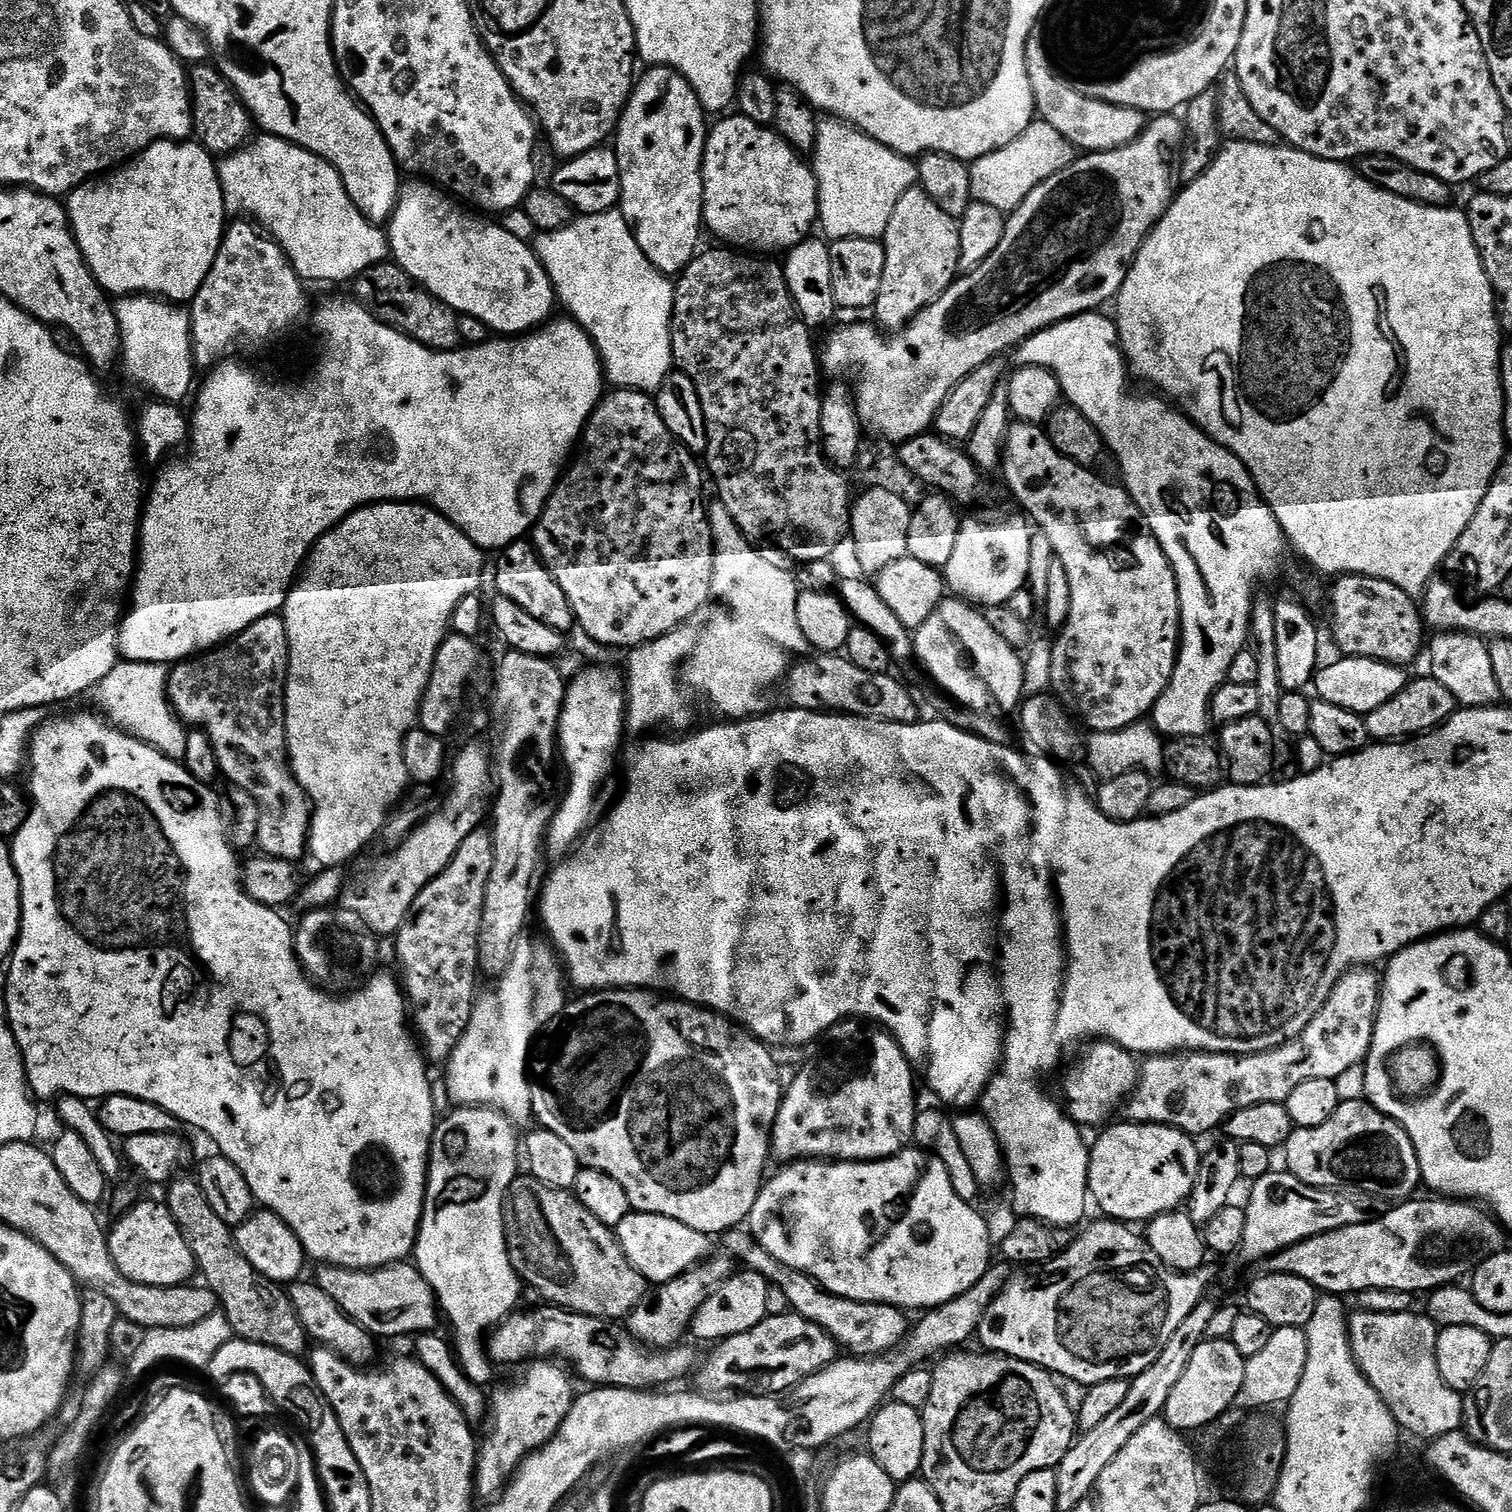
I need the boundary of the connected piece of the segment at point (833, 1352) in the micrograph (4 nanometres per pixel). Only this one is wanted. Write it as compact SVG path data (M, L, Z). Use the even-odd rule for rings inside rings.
M795 1314L787 1316L770 1316L758 1322L746 1334L731 1336L719 1341L716 1348L708 1356L708 1361L699 1365L695 1373L695 1387L704 1394L747 1394L749 1396L776 1396L787 1393L789 1390L810 1378L815 1372L821 1372L826 1366L830 1366L838 1358L838 1345L824 1330L814 1326L806 1318Z

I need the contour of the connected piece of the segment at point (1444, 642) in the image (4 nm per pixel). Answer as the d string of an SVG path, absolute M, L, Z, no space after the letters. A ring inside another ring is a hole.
M1441 632L1431 637L1430 652L1431 648L1431 679L1442 682L1442 686L1454 694L1459 705L1486 708L1501 699L1498 678L1494 676L1494 662L1490 662L1488 644L1481 637L1471 636L1469 632Z

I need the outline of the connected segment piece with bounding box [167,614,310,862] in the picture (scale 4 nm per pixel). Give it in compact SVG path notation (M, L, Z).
M277 614L267 616L266 618L258 618L258 622L254 622L250 626L246 626L246 630L242 630L230 640L224 641L223 644L206 652L199 653L187 660L179 661L171 665L168 673L167 697L174 713L175 719L192 730L205 732L210 738L210 742L214 746L214 754L220 763L220 770L223 779L229 780L233 789L240 789L250 794L257 803L258 822L256 830L255 847L263 855L273 856L279 860L299 861L300 855L305 855L308 842L308 822L310 819L310 801L308 793L304 791L304 787L296 781L296 775L292 772L292 765L288 759L288 735L286 734L286 722L284 721L284 688L288 684L288 639L286 638L286 626L284 625L283 615Z

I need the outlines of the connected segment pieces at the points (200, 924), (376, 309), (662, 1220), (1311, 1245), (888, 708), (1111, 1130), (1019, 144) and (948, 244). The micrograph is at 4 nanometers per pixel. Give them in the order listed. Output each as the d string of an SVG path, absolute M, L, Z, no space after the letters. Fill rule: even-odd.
M76 712L73 716L60 716L57 720L49 718L32 733L26 753L27 767L32 767L32 773L28 776L28 788L26 787L27 795L31 797L30 807L22 823L17 827L21 828L17 830L16 837L10 840L10 859L18 885L20 935L16 937L16 946L12 949L12 955L6 964L8 984L2 990L2 999L6 1002L8 1024L12 1028L16 1045L20 1048L20 1057L24 1059L24 1077L28 1079L31 1095L37 1101L49 1100L49 1102L63 1095L79 1096L81 1100L89 1102L103 1101L106 1096L129 1096L138 1098L142 1102L150 1102L166 1110L179 1120L181 1125L188 1127L189 1124L190 1127L205 1132L216 1143L215 1151L230 1162L234 1162L238 1170L242 1170L242 1178L246 1178L246 1186L250 1186L253 1201L261 1209L273 1212L280 1218L294 1232L298 1242L302 1242L305 1253L311 1259L313 1256L314 1259L320 1260L316 1262L321 1265L349 1268L359 1272L370 1272L375 1268L391 1268L395 1264L407 1261L413 1255L416 1236L420 1232L420 1219L424 1209L424 1187L428 1184L428 1151L432 1149L432 1136L436 1132L438 1115L436 1116L436 1100L432 1097L432 1084L428 1081L429 1065L422 1055L417 1037L410 1031L410 1020L406 1015L406 998L397 977L393 973L391 976L388 972L377 971L363 986L339 998L321 990L311 979L306 978L304 969L300 967L300 961L296 959L294 932L290 924L288 928L287 922L280 917L281 913L277 909L262 906L249 899L243 892L240 885L242 864L239 859L236 861L236 852L232 849L233 841L230 836L228 841L228 836L224 833L224 824L220 821L220 804L212 793L213 789L209 785L199 784L181 761L171 760L156 748L144 744L136 736L121 731L115 724L109 723L103 715L92 712Z
M385 262L375 264L366 270L362 270L351 281L351 295L368 311L380 319L384 324L389 324L391 328L397 328L402 334L406 334L412 340L417 340L420 344L432 348L435 352L450 352L461 347L462 341L458 334L458 313L453 310L446 302L442 302L434 294L430 294L406 270L402 270L400 265L395 262Z
M629 1212L626 1218L614 1230L620 1249L626 1258L644 1276L649 1285L659 1286L678 1278L684 1272L689 1272L697 1264L713 1255L713 1237L701 1232L689 1232L682 1222L674 1218L666 1218L662 1214L646 1214L645 1212ZM696 1244L700 1244L696 1248ZM696 1248L696 1249L695 1249Z
M1413 1198L1407 1202L1401 1203L1399 1206L1393 1207L1386 1213L1380 1220L1375 1220L1369 1224L1363 1224L1362 1226L1348 1226L1342 1230L1336 1230L1334 1232L1327 1232L1322 1236L1315 1236L1310 1240L1304 1240L1301 1244L1295 1244L1294 1246L1287 1248L1279 1253L1279 1255L1271 1257L1267 1261L1266 1267L1269 1273L1277 1272L1278 1274L1294 1274L1298 1278L1306 1278L1306 1282L1310 1282L1310 1286L1316 1288L1317 1293L1327 1294L1330 1296L1339 1296L1341 1298L1351 1297L1353 1294L1360 1293L1362 1291L1380 1290L1380 1291L1402 1291L1410 1292L1413 1294L1431 1294L1438 1288L1446 1288L1455 1285L1463 1278L1471 1277L1472 1273L1476 1271L1476 1267L1481 1264L1486 1258L1495 1256L1496 1253L1505 1251L1506 1244L1504 1244L1505 1229L1502 1227L1500 1220L1487 1207L1481 1206L1476 1202L1463 1202L1459 1204L1459 1199L1452 1198L1428 1198L1432 1200L1420 1200L1421 1198Z
M820 654L815 658L817 660L801 659L786 677L787 703L791 707L804 708L807 712L861 716L887 724L914 724L921 719L911 690L902 681L895 680L895 675L866 674L866 670L858 670L843 654Z
M1131 1122L1113 1123L1099 1133L1100 1136L1090 1148L1088 1158L1088 1191L1091 1199L1101 1208L1105 1217L1121 1222L1141 1220L1147 1222L1167 1212L1175 1212L1180 1204L1189 1199L1200 1173L1202 1151L1195 1139L1186 1132L1165 1124L1134 1124Z
M1042 118L1033 119L1032 125L1014 142L986 154L982 158L971 161L970 164L970 190L975 203L994 206L994 210L1005 214L1011 214L1046 178L1066 170L1073 160L1077 159L1077 149L1054 130Z
M917 186L906 190L890 214L890 226L886 226L882 243L886 250L886 274L882 274L882 290L874 305L875 323L884 330L899 330L907 326L926 306L930 306L958 278L960 266L960 225L957 217L934 203L934 198Z

